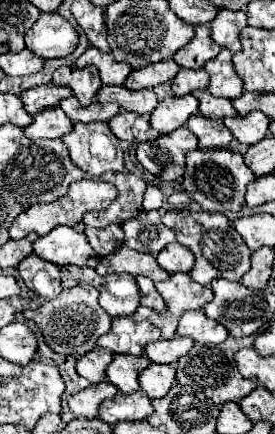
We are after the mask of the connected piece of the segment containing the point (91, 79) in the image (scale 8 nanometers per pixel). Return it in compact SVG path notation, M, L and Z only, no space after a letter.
M61 66L53 74L53 84L67 86L73 90L81 106L89 106L95 100L97 90L101 88L101 78L95 66L77 68L77 66Z

